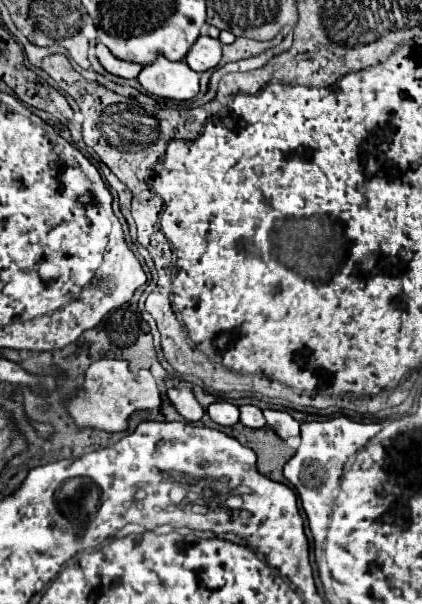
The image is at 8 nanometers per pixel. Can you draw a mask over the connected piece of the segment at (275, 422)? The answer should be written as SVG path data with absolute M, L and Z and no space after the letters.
M264 410L264 418L266 418L266 424L282 440L288 440L288 438L300 434L300 424L288 412L284 412L284 410Z

